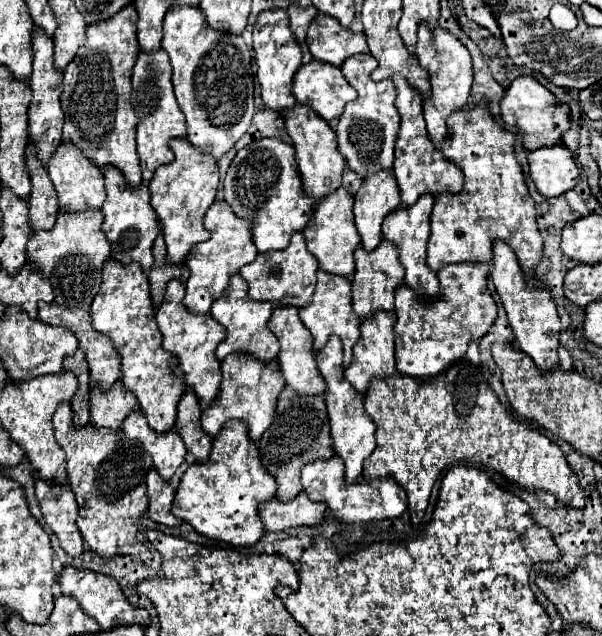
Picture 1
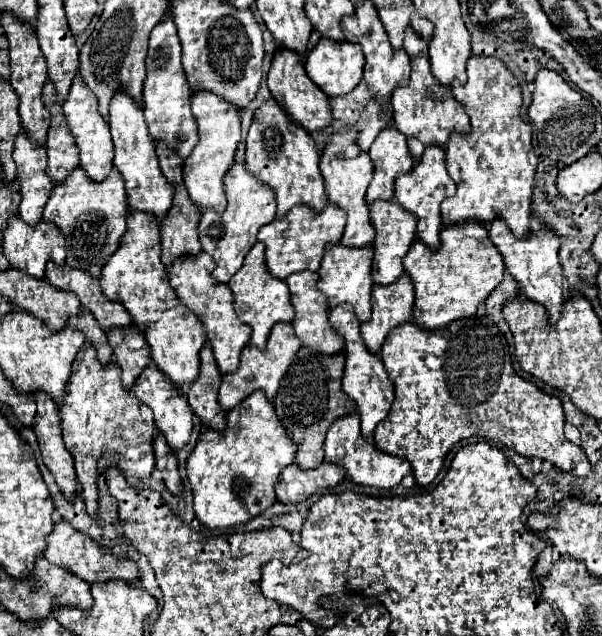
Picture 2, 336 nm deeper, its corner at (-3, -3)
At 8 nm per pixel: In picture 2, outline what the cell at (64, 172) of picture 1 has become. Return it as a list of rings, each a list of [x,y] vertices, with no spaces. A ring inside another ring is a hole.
[[[77,78],[73,80],[71,92],[63,104],[63,114],[69,126],[69,132],[75,138],[77,150],[79,150],[79,160],[81,160],[81,168],[87,172],[87,176],[93,182],[103,182],[103,178],[107,178],[107,174],[113,170],[113,142],[111,142],[111,134],[109,134],[109,126],[107,122],[103,122],[97,106],[95,106],[95,94],[91,94],[91,90],[87,90],[87,86],[83,86],[83,80]]]

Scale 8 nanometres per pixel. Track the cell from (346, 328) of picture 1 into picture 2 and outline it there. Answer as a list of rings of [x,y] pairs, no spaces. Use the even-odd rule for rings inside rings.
[[[335,244],[335,246],[331,246],[331,250],[327,250],[327,254],[323,256],[321,268],[319,268],[317,288],[321,294],[325,294],[329,310],[347,302],[353,306],[359,322],[369,322],[369,318],[371,318],[371,288],[373,288],[371,260],[373,260],[371,246],[363,246],[359,250],[347,250],[343,246]]]

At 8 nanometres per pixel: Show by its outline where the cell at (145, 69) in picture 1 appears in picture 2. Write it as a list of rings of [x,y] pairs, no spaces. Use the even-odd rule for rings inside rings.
[[[173,20],[159,22],[149,38],[147,52],[147,78],[143,82],[143,112],[149,134],[155,142],[165,142],[179,158],[187,158],[197,146],[195,118],[191,114],[191,92],[181,66],[181,42]]]

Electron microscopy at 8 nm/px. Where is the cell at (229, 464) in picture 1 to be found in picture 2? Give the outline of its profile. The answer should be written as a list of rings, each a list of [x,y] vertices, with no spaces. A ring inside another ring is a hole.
[[[253,392],[235,410],[227,414],[227,428],[223,432],[207,430],[199,436],[199,442],[191,456],[187,458],[187,480],[193,490],[193,508],[197,520],[209,528],[231,528],[247,524],[251,518],[259,516],[263,510],[275,504],[275,484],[285,466],[295,458],[295,444],[287,438],[283,426],[275,418],[275,410],[263,392]]]

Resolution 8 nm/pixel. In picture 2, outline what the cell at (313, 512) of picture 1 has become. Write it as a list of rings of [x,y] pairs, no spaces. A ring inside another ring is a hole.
[[[323,462],[319,468],[307,470],[307,472],[299,470],[295,464],[291,464],[279,476],[279,482],[275,488],[277,502],[299,504],[317,492],[331,490],[341,480],[343,480],[343,470],[335,470],[335,466],[327,466],[327,462]]]

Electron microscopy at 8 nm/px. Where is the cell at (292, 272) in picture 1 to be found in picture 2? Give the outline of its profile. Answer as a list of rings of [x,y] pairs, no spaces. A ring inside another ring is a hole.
[[[327,204],[321,212],[313,212],[307,206],[295,206],[281,220],[273,220],[259,230],[259,240],[265,244],[265,266],[273,278],[285,280],[293,272],[309,270],[317,272],[323,252],[329,244],[339,242],[343,234],[343,212]]]

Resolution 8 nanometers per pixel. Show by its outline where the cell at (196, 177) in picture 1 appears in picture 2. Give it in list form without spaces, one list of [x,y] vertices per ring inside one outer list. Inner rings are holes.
[[[193,92],[191,112],[197,122],[199,142],[183,164],[183,182],[189,192],[189,198],[197,206],[199,214],[203,214],[207,210],[215,210],[217,214],[223,214],[223,210],[225,210],[223,176],[231,168],[237,144],[241,140],[239,112],[235,112],[231,104],[223,102],[221,98],[215,98],[213,94],[207,94],[207,92]]]

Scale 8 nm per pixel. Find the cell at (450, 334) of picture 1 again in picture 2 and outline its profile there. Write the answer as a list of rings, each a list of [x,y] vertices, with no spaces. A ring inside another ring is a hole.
[[[469,222],[467,226],[443,226],[439,252],[429,252],[427,246],[415,238],[403,260],[403,268],[415,288],[413,322],[423,330],[437,330],[455,320],[473,316],[479,304],[483,304],[501,284],[505,272],[501,254],[491,246],[487,228],[479,226],[479,222]]]

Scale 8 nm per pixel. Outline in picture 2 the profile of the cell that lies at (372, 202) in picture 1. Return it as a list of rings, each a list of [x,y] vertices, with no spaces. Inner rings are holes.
[[[393,126],[381,130],[369,150],[369,156],[375,170],[365,194],[367,206],[371,206],[375,200],[391,200],[397,174],[405,174],[413,168],[411,154],[407,154],[407,138],[403,138],[403,134],[399,134]]]

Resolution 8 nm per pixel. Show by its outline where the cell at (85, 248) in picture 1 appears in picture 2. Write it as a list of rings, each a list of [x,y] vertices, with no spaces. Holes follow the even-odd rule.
[[[73,170],[63,184],[57,184],[49,196],[49,202],[43,210],[43,222],[55,224],[65,236],[67,258],[65,264],[87,272],[91,278],[99,278],[107,260],[121,246],[127,220],[127,202],[123,194],[123,182],[115,170],[103,182],[95,184],[83,174],[83,170]]]

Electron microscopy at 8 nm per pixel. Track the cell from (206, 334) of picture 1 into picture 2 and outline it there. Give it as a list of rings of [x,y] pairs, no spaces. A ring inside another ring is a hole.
[[[203,252],[199,256],[195,256],[195,258],[179,258],[169,268],[169,282],[171,282],[177,298],[203,324],[203,328],[207,332],[207,342],[213,348],[219,372],[225,376],[225,374],[231,374],[231,372],[237,370],[241,350],[247,346],[249,336],[251,336],[251,328],[247,324],[239,324],[237,314],[233,310],[231,290],[229,290],[227,284],[215,284],[213,282],[213,278],[211,278],[213,268],[215,268],[213,258],[203,254]]]

